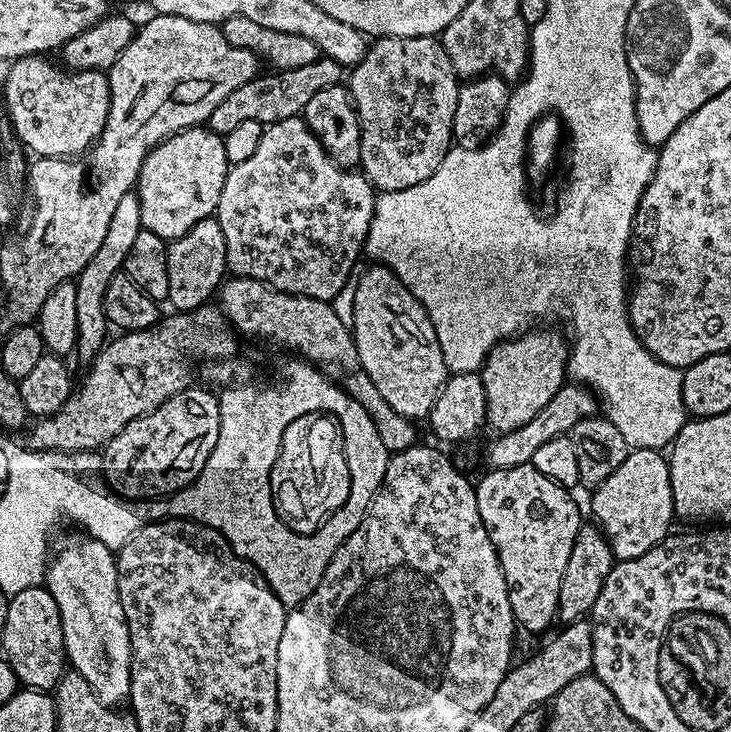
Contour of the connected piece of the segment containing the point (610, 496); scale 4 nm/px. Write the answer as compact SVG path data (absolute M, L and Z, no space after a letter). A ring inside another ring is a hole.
M634 448L626 462L591 493L592 516L602 529L617 561L638 558L669 535L674 521L674 494L670 490L670 470L663 451Z

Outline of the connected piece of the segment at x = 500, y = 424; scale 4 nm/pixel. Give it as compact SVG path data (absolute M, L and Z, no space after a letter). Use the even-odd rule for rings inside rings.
M548 326L525 330L511 340L500 341L484 360L479 374L486 390L486 424L489 429L493 428L493 433L509 432L530 422L530 418L534 418L534 414L538 414L538 410L542 410L566 383L569 341L544 327Z

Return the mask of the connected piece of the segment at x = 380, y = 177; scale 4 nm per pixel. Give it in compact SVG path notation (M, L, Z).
M382 36L367 45L365 56L351 69L346 87L352 95L362 134L358 168L377 193L410 190L410 186L426 182L426 178L442 166L442 158L446 158L454 144L454 106L458 106L460 85L444 45L437 37Z

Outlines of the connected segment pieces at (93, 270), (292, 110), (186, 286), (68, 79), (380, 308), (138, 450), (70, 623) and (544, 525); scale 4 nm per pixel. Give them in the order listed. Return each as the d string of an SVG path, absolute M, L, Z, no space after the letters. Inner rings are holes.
M135 191L127 192L118 201L118 207L110 218L110 226L106 229L106 238L102 238L102 246L94 253L94 258L86 262L86 266L75 277L76 293L78 294L78 330L76 331L75 355L80 355L84 362L91 362L104 347L110 336L110 325L104 313L104 295L110 278L121 275L126 254L134 247L138 234L142 231L142 210L140 199Z
M321 58L310 62L310 66L298 66L272 74L276 76L264 75L257 75L256 79L238 86L238 90L230 90L230 94L226 94L226 98L214 106L214 114L210 114L207 127L224 137L230 134L230 130L235 130L238 122L258 122L267 126L282 122L282 118L294 118L303 113L306 102L310 102L314 94L341 83L345 79L346 68L335 60Z
M215 218L194 222L186 234L168 244L166 274L170 278L170 290L167 303L173 304L176 312L193 312L195 308L205 307L211 301L208 299L217 295L227 267L226 238L222 238L222 226L218 226Z
M44 54L21 56L11 61L9 77L2 83L4 100L8 103L6 113L12 120L13 130L17 138L29 153L41 156L58 156L71 158L87 152L106 126L106 118L110 114L110 86L108 77L103 71L71 71L65 70L59 63L51 64Z
M373 263L364 273L359 273L357 290L354 293L352 337L358 350L360 366L374 382L374 390L386 398L386 402L398 414L413 422L423 421L430 414L438 394L450 373L442 358L442 346L438 346L438 334L426 314L424 305L402 286L402 282L383 264Z
M189 386L174 394L150 414L130 422L102 449L104 480L125 500L151 500L157 494L171 494L192 484L202 474L206 458L214 454L220 425L217 393Z
M80 534L77 540L70 541L57 556L55 553L51 557L46 568L46 587L54 602L58 602L67 663L89 684L102 703L109 706L123 705L120 703L125 703L130 694L132 651L126 614L122 614L122 602L118 598L118 574L113 549L102 546L102 542L93 536Z
M532 463L523 464L522 466L514 466L513 468L493 468L485 471L485 473L485 476L480 480L480 484L478 480L478 483L475 485L476 497L478 498L478 514L482 514L482 522L486 526L486 530L494 542L494 550L498 554L498 562L502 566L502 574L506 578L512 619L519 625L519 627L521 624L521 626L528 632L545 631L544 633L547 633L549 631L547 628L551 626L552 619L555 621L560 611L558 592L562 586L562 574L566 574L566 562L570 562L570 550L574 550L574 538L582 526L582 520L580 520L580 508L576 505L576 500L572 497L573 493L569 491L569 489L563 488L560 484L556 484L550 478L546 478L546 474L542 474L538 471Z

